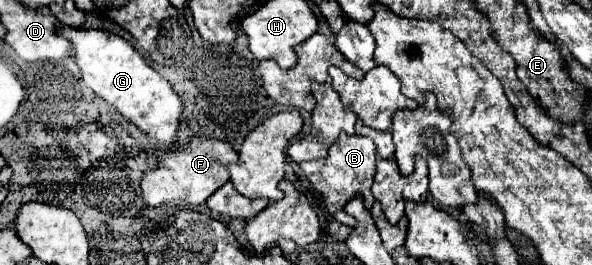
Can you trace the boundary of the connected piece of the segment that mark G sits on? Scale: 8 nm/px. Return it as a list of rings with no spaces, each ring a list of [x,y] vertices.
[[[60,24],[60,34],[72,42],[74,58],[82,70],[82,80],[100,98],[112,104],[126,120],[134,122],[150,138],[166,146],[176,144],[184,110],[182,98],[166,78],[162,78],[152,66],[144,62],[140,52],[128,40],[106,30],[68,28],[64,24]]]

